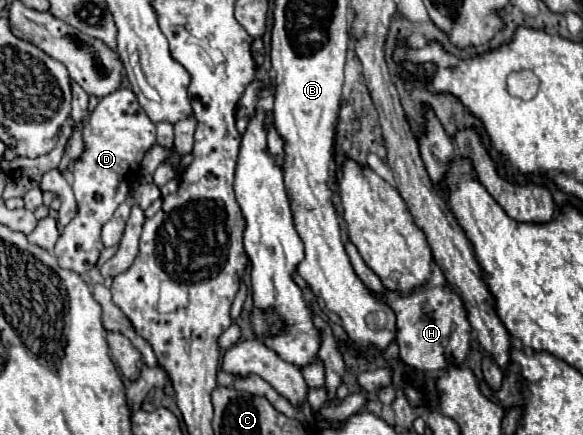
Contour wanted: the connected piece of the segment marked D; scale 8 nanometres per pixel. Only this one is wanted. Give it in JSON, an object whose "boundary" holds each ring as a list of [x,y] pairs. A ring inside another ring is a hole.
{"boundary":[[[121,88],[99,100],[85,124],[83,140],[87,146],[81,162],[73,166],[71,184],[79,212],[63,228],[63,234],[55,244],[55,256],[59,258],[61,268],[69,268],[77,274],[95,268],[103,250],[101,228],[113,216],[117,206],[129,198],[129,188],[141,176],[141,160],[155,144],[155,124],[139,106],[133,90]]]}

